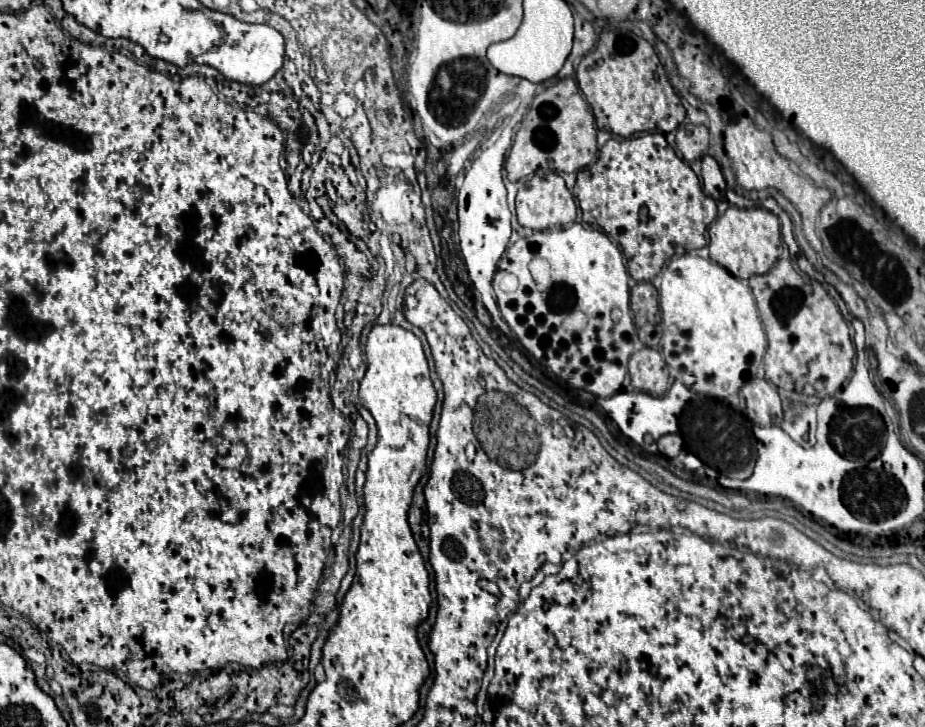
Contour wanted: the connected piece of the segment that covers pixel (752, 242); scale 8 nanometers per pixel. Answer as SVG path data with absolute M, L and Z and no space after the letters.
M730 206L718 216L710 228L710 258L724 266L736 278L748 280L754 274L766 274L782 256L782 234L778 218L764 208L738 208Z

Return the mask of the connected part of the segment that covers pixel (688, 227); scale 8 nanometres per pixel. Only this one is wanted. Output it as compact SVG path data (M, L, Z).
M662 132L644 134L640 138L608 140L600 148L598 160L578 172L572 192L578 198L584 222L604 230L622 248L628 260L628 272L636 282L650 282L674 254L706 246L704 230L716 218L716 202L704 194L690 164L676 156Z

